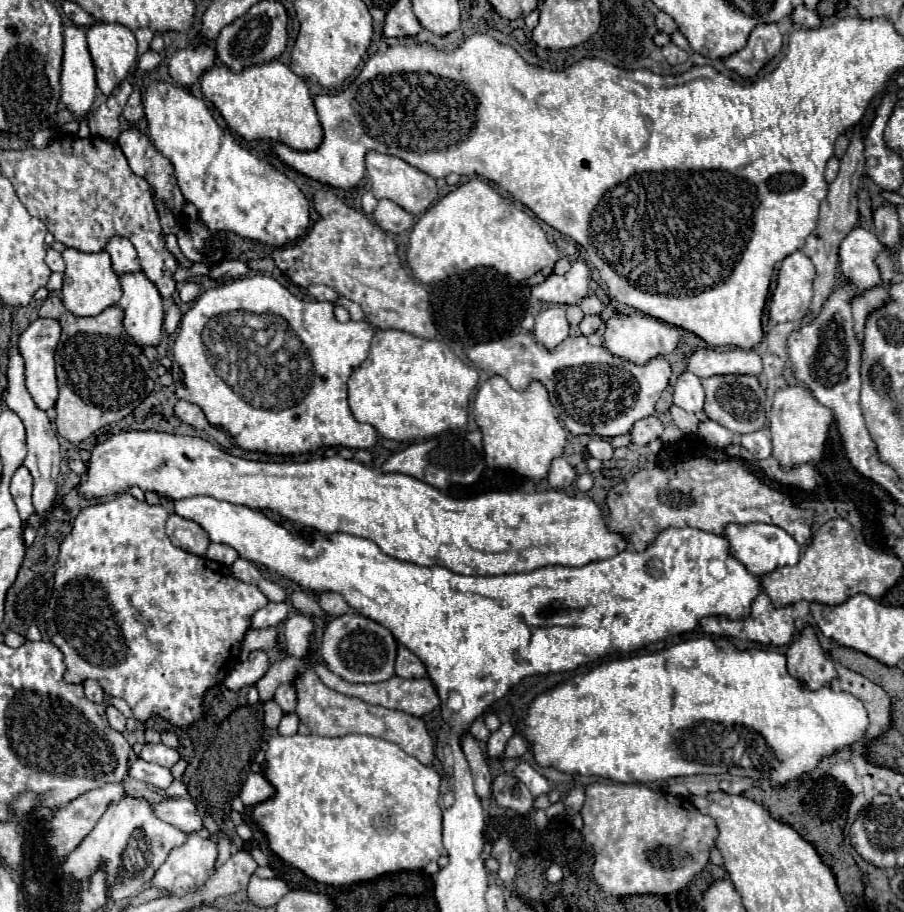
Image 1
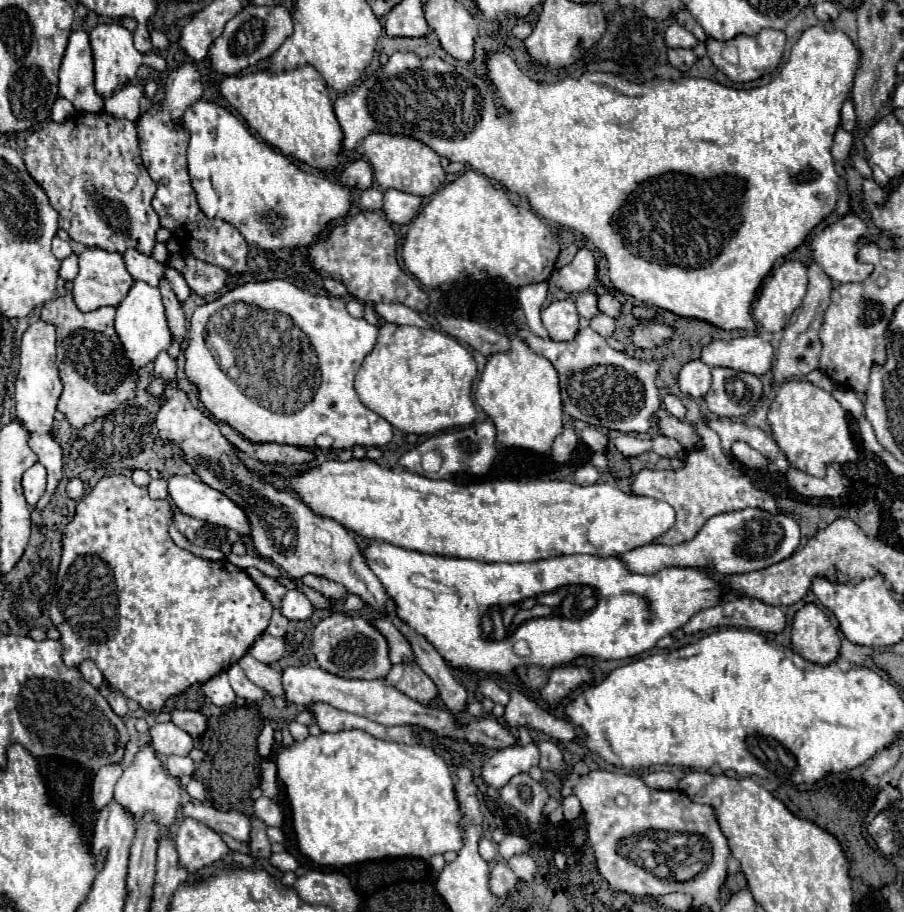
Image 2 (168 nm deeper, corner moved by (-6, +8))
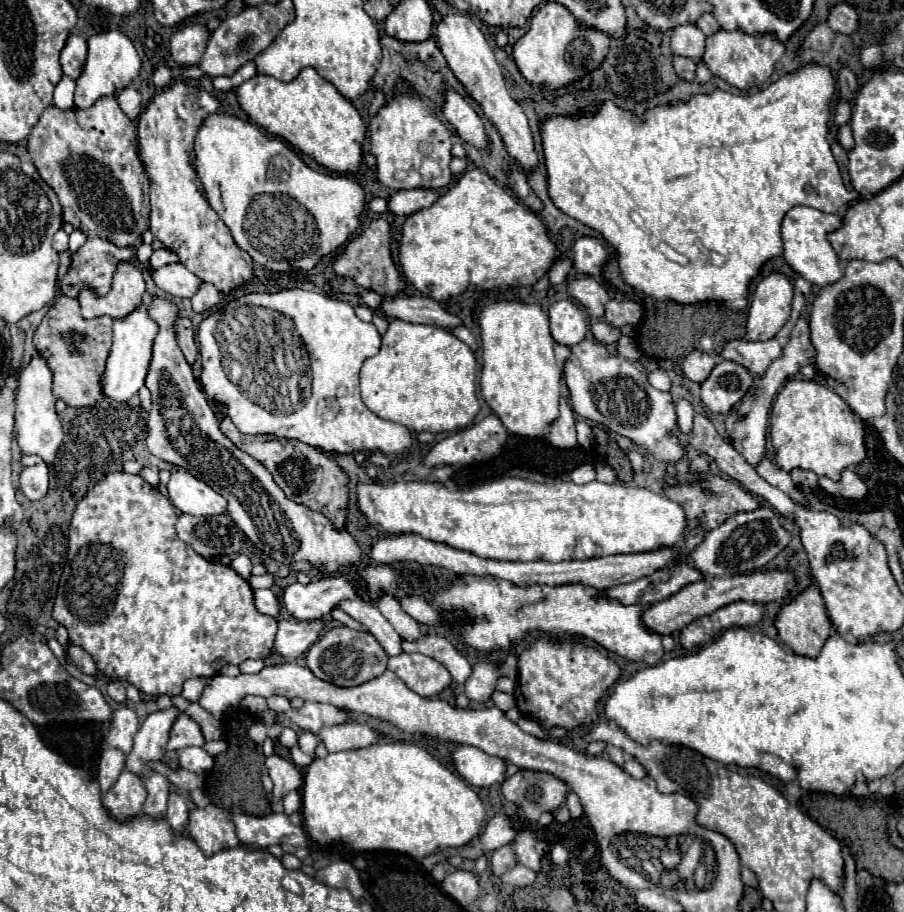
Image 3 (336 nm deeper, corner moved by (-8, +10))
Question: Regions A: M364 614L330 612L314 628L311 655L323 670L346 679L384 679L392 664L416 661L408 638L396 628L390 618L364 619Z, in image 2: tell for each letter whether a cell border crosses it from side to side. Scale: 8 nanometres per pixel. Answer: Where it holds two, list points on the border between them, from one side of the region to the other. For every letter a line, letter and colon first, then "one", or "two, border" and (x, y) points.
A: two, border (372, 618), (374, 626), (387, 641), (388, 658), (392, 663)

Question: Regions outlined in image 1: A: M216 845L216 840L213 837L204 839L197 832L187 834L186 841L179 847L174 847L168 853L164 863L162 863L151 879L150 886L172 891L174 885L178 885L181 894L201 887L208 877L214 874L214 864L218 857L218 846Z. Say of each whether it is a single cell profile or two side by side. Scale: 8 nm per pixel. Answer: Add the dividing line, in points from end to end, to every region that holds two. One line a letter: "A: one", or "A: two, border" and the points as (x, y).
A: one

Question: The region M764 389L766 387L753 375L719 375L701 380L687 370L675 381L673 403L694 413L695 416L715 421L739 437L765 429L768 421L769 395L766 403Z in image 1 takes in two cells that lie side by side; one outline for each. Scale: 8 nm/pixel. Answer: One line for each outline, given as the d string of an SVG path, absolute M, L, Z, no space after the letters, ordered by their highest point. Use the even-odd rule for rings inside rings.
M689 370L684 371L676 379L673 391L674 405L694 413L695 416L704 417L705 389L697 375Z
M719 375L701 380L705 389L704 417L718 423L736 437L765 429L768 421L769 395L766 403L764 385L753 375Z

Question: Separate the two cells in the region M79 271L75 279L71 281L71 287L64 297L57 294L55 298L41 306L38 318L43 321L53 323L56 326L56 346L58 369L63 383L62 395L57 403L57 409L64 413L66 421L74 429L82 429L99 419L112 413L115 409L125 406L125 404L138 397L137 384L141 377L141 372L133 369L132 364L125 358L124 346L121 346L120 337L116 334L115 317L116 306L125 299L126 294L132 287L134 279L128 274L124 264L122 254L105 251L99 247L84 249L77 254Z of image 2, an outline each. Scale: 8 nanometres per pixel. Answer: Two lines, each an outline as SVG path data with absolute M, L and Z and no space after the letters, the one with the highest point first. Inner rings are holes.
M91 247L84 249L82 253L78 253L77 258L79 271L70 283L71 287L74 286L74 289L69 289L69 292L80 311L95 311L104 306L116 307L125 299L135 280L128 274L122 254L105 251L99 249L99 247Z
M66 292L64 297L57 294L44 303L39 309L41 311L37 317L56 326L56 362L63 383L57 409L64 413L70 426L82 429L138 397L137 384L141 372L133 369L125 358L124 346L121 346L115 329L116 307L104 306L82 312L70 292Z

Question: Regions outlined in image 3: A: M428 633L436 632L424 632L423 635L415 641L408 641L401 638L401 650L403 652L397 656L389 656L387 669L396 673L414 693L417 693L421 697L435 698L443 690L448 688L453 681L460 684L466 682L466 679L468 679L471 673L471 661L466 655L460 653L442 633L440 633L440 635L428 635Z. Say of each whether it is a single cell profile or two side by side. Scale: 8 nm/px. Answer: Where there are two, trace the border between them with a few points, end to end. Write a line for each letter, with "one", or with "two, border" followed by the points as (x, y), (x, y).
A: two, border (403, 652), (420, 652), (431, 656), (449, 672), (453, 680)

